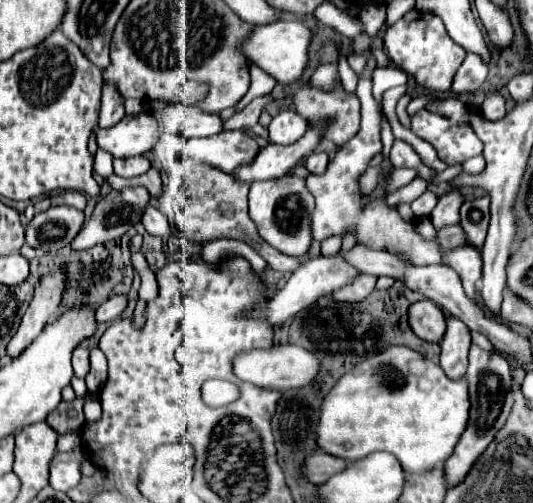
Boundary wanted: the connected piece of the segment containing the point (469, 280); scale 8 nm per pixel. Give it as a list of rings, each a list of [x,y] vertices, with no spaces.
[[[471,245],[453,249],[453,251],[445,253],[445,263],[457,271],[465,293],[469,295],[471,301],[475,301],[477,299],[477,285],[481,279],[481,267],[483,267],[479,249],[473,249]]]

